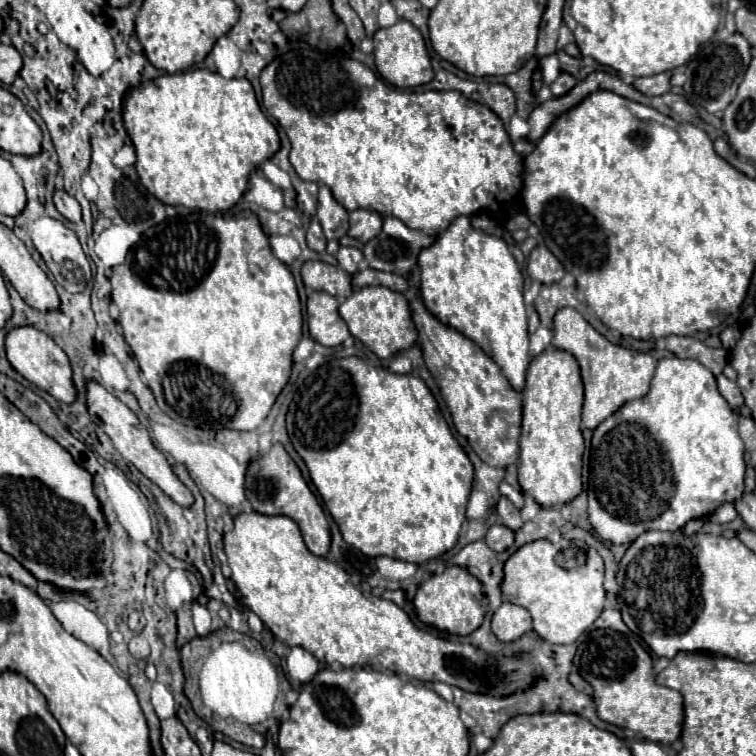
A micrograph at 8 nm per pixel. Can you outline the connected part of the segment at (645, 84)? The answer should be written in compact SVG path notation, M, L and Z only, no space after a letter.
M661 72L661 74L655 74L655 76L645 76L645 78L635 78L633 86L641 92L641 94L647 94L647 96L659 96L659 94L665 94L669 92L669 72Z

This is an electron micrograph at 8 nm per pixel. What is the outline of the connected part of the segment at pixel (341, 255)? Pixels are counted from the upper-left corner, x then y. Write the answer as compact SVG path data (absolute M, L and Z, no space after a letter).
M341 246L337 252L337 260L345 272L355 274L359 270L359 264L363 262L363 252L353 246Z

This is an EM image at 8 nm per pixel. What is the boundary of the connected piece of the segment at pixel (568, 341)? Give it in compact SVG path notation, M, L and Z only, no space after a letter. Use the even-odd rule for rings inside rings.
M563 308L555 316L555 348L571 352L581 368L581 378L585 384L581 427L597 428L605 418L617 412L625 402L643 398L651 388L651 378L657 361L649 352L632 350L621 345L611 344L601 336L575 308Z

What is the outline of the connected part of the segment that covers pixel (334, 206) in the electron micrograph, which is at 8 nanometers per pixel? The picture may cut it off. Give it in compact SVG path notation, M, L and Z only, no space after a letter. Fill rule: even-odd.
M319 184L319 206L315 216L321 222L327 240L339 240L349 230L349 212L333 198L325 184Z

